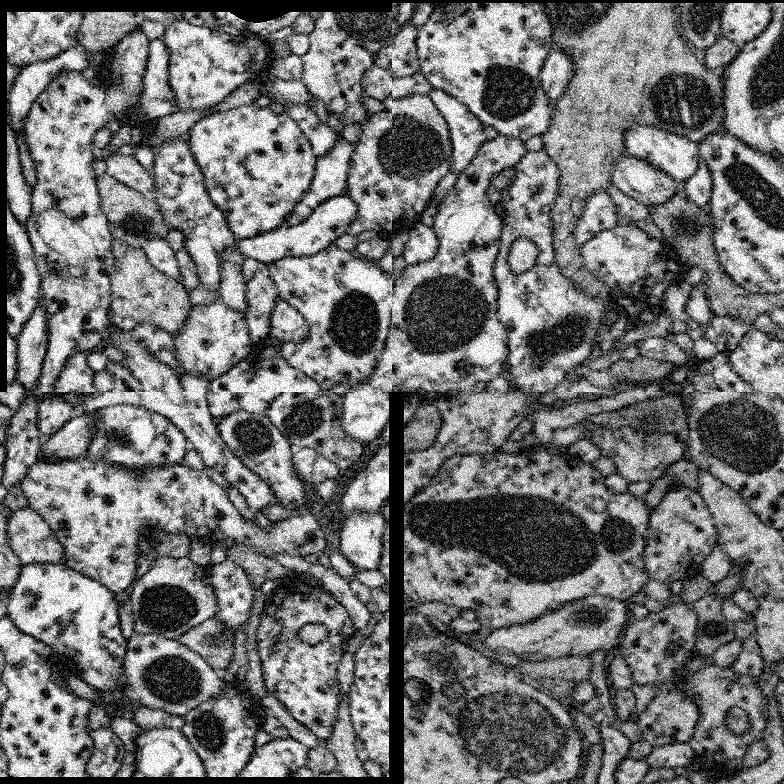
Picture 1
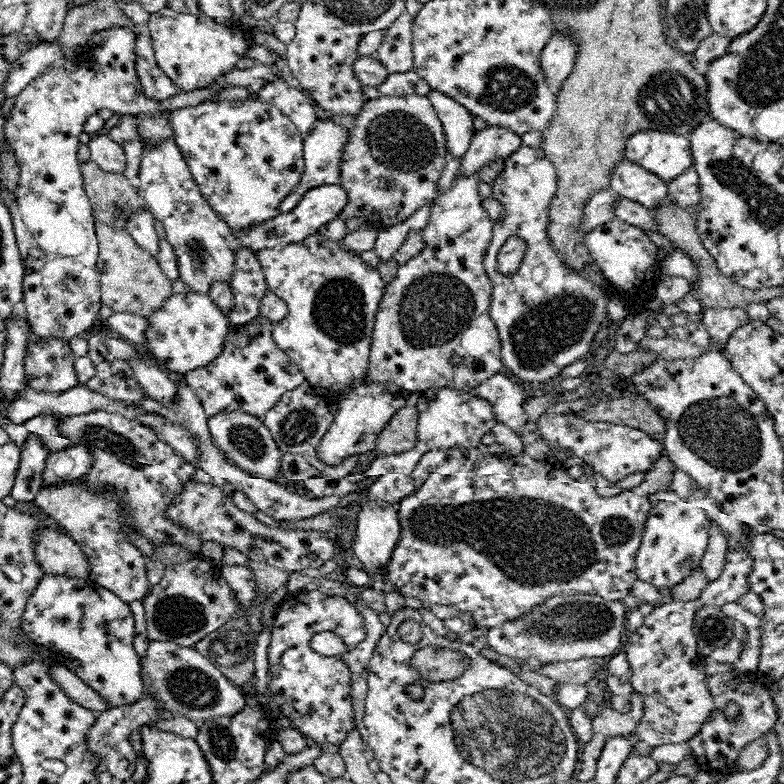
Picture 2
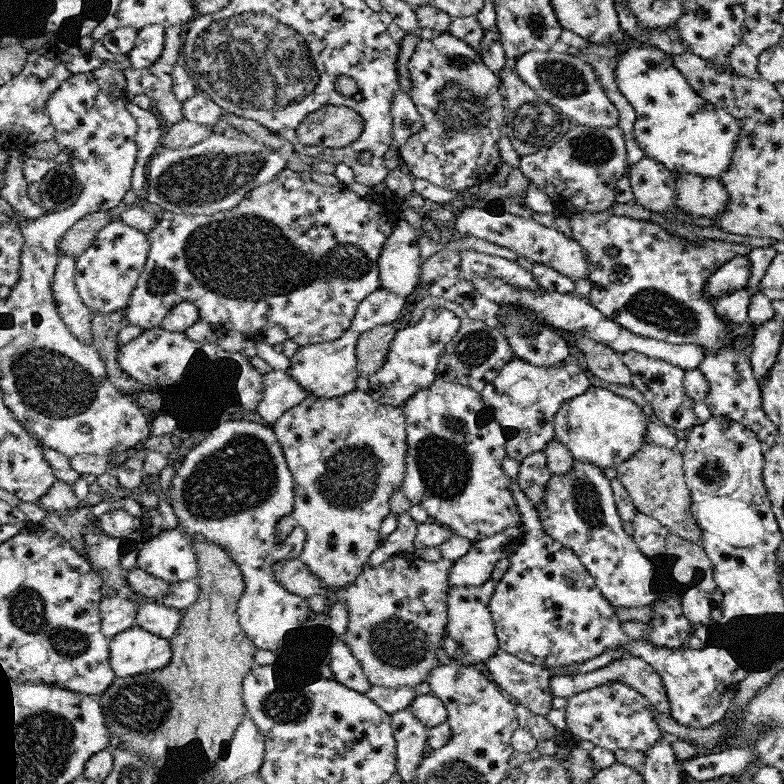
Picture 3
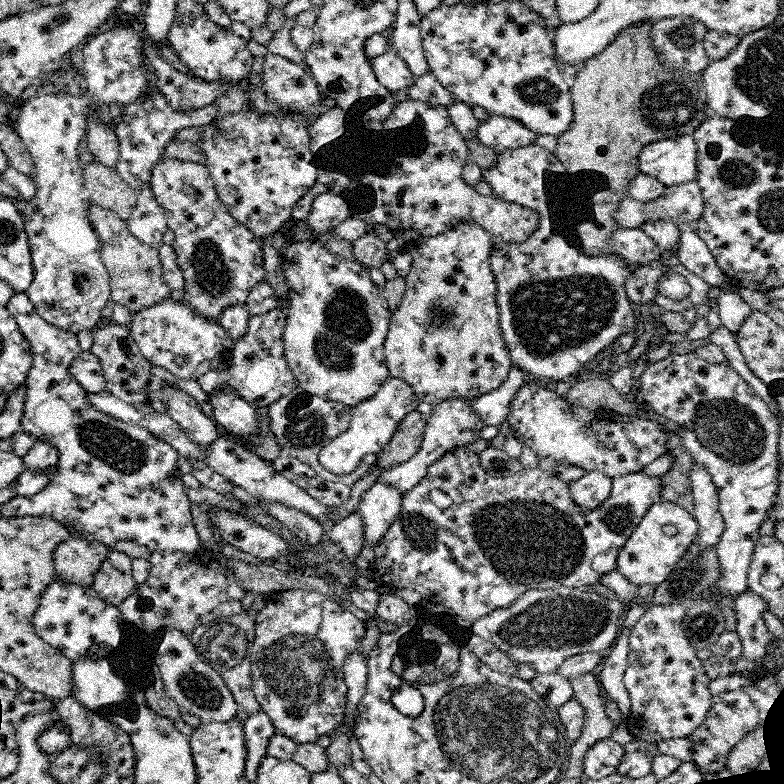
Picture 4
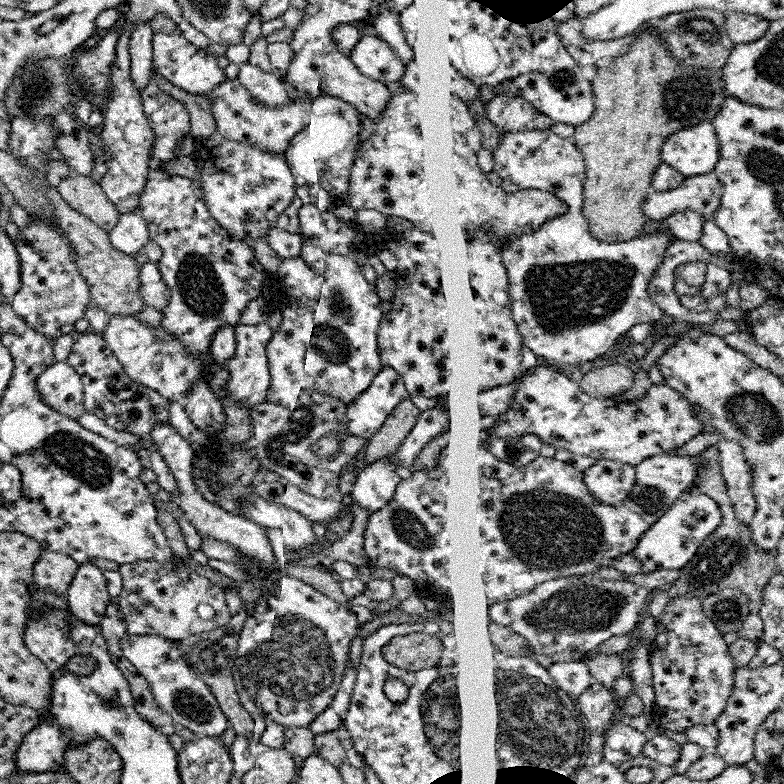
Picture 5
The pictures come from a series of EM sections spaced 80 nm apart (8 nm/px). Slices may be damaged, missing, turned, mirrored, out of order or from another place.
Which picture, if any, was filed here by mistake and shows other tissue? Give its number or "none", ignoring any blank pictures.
none

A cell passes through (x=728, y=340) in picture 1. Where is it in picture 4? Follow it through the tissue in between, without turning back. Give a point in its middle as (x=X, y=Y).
(x=732, y=310)

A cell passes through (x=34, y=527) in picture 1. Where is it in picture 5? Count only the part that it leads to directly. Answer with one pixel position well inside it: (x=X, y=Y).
(x=52, y=572)

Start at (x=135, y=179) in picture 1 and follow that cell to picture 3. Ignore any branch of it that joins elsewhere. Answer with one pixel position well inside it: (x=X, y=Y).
(x=695, y=604)

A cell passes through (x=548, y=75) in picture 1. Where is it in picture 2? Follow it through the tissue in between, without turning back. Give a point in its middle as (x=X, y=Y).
(x=556, y=59)

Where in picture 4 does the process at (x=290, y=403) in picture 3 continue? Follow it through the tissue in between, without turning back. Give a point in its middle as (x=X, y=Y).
(x=492, y=408)

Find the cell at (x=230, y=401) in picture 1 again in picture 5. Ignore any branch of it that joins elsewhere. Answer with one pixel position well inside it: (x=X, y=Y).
(x=250, y=379)

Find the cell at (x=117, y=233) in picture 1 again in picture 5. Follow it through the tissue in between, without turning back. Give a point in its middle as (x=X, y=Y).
(x=80, y=193)

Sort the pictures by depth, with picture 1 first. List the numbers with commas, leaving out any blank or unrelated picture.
1, 2, 3, 4, 5

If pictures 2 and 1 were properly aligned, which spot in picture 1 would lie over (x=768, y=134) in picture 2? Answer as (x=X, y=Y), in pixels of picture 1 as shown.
(x=776, y=137)

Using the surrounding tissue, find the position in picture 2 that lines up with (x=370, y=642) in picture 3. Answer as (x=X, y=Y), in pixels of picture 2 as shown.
(x=429, y=144)

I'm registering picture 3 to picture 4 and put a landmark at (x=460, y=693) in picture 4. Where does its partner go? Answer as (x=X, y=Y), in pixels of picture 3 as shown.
(x=296, y=99)

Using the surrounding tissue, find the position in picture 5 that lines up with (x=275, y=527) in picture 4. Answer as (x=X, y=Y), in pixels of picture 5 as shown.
(x=255, y=540)

